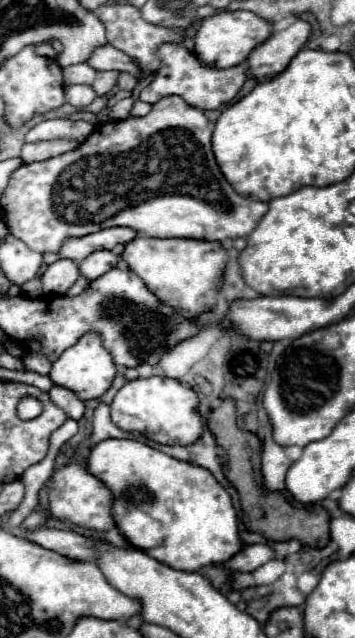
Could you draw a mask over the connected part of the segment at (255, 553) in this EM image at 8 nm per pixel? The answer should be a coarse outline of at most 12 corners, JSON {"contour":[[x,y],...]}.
{"contour":[[244,546],[222,566],[254,572],[274,558],[270,546]]}

